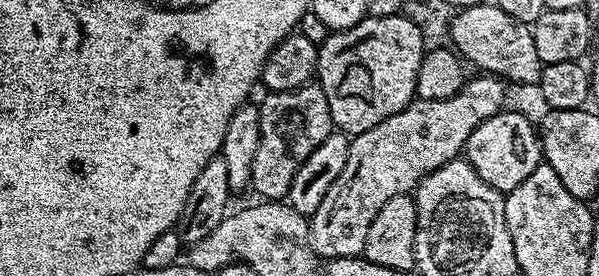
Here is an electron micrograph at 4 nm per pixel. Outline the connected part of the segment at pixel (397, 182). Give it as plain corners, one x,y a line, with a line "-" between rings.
489,73
477,77
479,79
467,78
465,85
452,97
444,97
440,101
415,98
400,113
392,113
392,117
380,121
380,125
372,125
372,129
351,138
344,170
340,172
340,177
336,177
336,181
332,181
332,189
324,193
320,209
316,209
316,213
308,219
308,242
315,256
323,260
361,256
366,249
368,229
372,229
372,221
376,221
376,213
380,213
380,208
392,197
411,194
425,175
459,158
468,137
472,137
472,129
507,106
507,84
503,80

